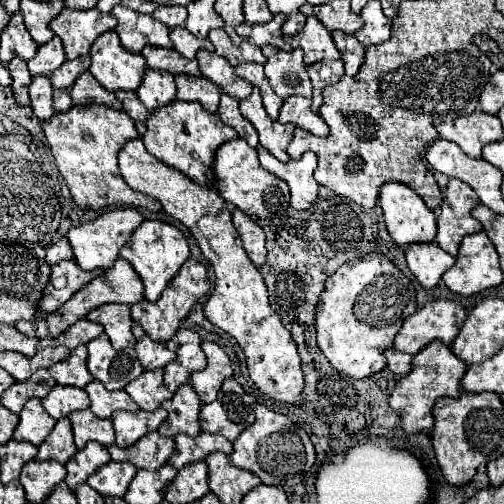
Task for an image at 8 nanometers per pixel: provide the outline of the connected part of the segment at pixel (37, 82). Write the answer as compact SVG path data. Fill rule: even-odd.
M33 77L29 85L29 97L31 97L31 109L41 121L49 121L53 117L53 89L49 83L49 77Z

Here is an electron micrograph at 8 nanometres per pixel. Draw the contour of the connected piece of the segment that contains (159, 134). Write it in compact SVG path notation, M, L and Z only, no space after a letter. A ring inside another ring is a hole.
M173 101L171 105L165 105L165 107L149 113L147 133L143 137L145 137L147 151L151 155L155 155L159 161L163 161L169 167L179 169L191 181L215 189L217 179L211 169L211 165L215 161L215 151L225 141L235 139L237 131L231 129L229 125L225 125L217 115L207 113L199 103Z

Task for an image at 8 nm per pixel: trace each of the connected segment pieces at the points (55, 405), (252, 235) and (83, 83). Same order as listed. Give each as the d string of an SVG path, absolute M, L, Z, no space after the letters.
M55 385L43 399L41 399L45 411L53 419L67 417L67 413L79 411L79 409L89 409L89 397L83 389L79 387L61 387Z
M233 209L231 215L233 215L233 225L243 241L243 247L245 247L249 259L255 263L255 267L261 267L265 263L265 255L267 255L263 229L241 209Z
M85 71L69 89L69 95L73 99L73 105L105 105L105 107L113 107L113 109L121 109L121 103L115 99L115 95L111 91L107 91L105 87L101 87L97 83L97 79Z

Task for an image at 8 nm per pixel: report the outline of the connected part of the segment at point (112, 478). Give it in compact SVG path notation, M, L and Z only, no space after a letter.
M109 461L107 465L99 467L87 483L99 491L101 495L113 495L113 497L123 497L131 479L135 477L137 469L133 463L115 463Z

